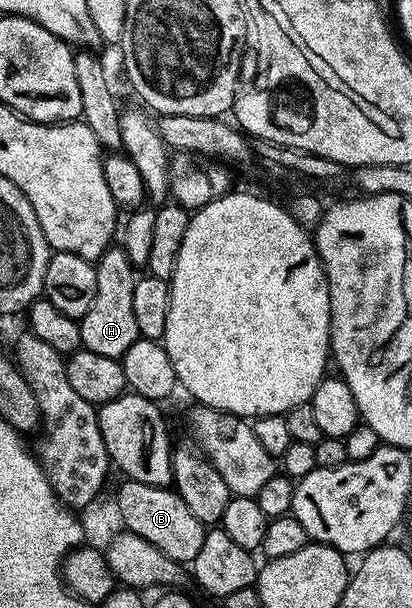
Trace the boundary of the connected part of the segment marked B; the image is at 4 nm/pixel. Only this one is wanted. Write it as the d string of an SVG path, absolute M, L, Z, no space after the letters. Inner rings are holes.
M127 479L121 480L120 490L116 493L114 505L119 510L123 528L129 533L146 539L177 563L191 563L202 548L206 527L190 512L190 507L182 503L182 499L172 487L150 487L146 483L138 483Z

